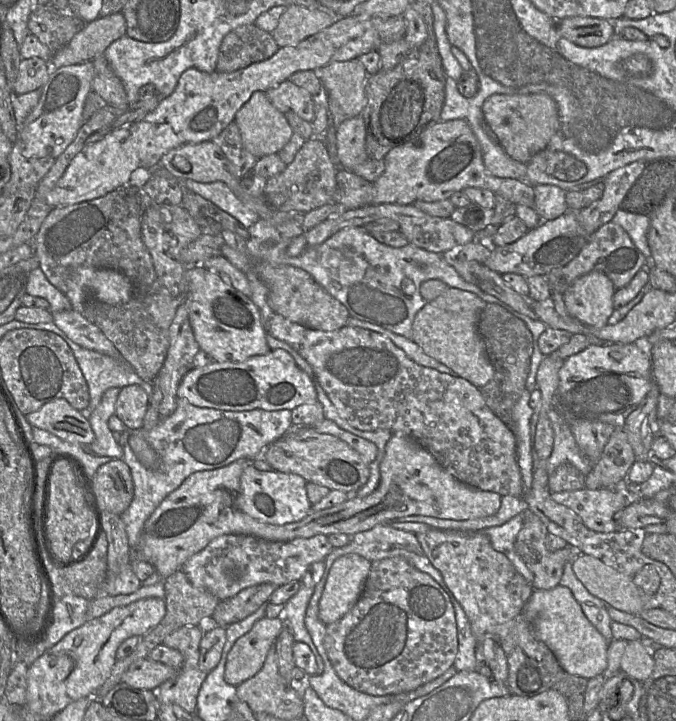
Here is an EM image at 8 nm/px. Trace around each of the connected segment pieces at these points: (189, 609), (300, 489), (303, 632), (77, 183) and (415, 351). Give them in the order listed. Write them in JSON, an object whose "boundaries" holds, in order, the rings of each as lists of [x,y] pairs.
{"boundaries":[[[[181,569],[175,571],[164,579],[163,585],[165,591],[164,601],[166,605],[166,614],[164,618],[158,625],[140,637],[137,647],[130,655],[116,661],[105,682],[94,692],[93,697],[95,699],[103,698],[116,684],[121,681],[123,673],[134,662],[147,658],[150,651],[157,645],[162,644],[164,638],[168,634],[186,625],[202,627],[206,621],[211,619],[217,604],[220,602],[220,600],[210,592],[194,587]]],[[[250,464],[244,468],[241,475],[237,506],[242,512],[264,523],[283,525],[297,522],[311,512],[312,504],[307,496],[306,483],[298,474],[276,470],[262,471]]],[[[301,585],[297,593],[284,604],[284,614],[281,618],[285,621],[285,626],[292,632],[294,641],[303,642],[316,650],[305,627],[305,613],[313,591],[314,588]]],[[[404,16],[338,17],[330,27],[308,37],[294,46],[280,47],[269,59],[253,63],[229,73],[202,72],[196,68],[185,70],[173,93],[164,98],[157,108],[143,119],[108,132],[101,140],[78,153],[48,193],[47,202],[53,207],[64,207],[102,197],[107,193],[132,184],[138,188],[149,179],[161,157],[171,149],[185,144],[212,140],[234,121],[238,110],[255,91],[277,87],[302,70],[316,71],[334,62],[357,59],[362,54],[378,50],[385,43],[404,38]]],[[[349,317],[346,321],[346,325],[352,327],[365,328],[368,330],[378,332],[379,334],[389,338],[398,348],[402,349],[407,354],[407,356],[417,364],[433,368],[445,374],[456,375],[450,368],[436,361],[432,357],[426,355],[424,351],[412,339],[407,339],[404,336],[395,334],[378,325],[365,322],[356,318]]]]}

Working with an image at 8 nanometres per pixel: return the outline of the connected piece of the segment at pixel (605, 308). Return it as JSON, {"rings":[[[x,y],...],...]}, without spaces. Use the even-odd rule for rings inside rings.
{"rings":[[[590,272],[579,277],[562,294],[567,313],[581,323],[601,328],[614,311],[615,287],[603,273]]]}

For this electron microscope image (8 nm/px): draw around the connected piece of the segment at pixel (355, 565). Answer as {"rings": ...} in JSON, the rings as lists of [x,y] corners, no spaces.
{"rings":[[[355,553],[334,561],[319,601],[322,623],[331,624],[351,609],[362,593],[370,568],[371,562]]]}

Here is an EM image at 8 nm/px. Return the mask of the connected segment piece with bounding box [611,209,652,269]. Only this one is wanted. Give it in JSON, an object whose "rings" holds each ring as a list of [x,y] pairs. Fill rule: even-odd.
{"rings":[[[619,209],[611,221],[627,232],[635,246],[647,259],[647,264],[643,269],[650,268],[652,264],[650,262],[651,251],[647,238],[651,221],[650,216],[632,214]]]}

